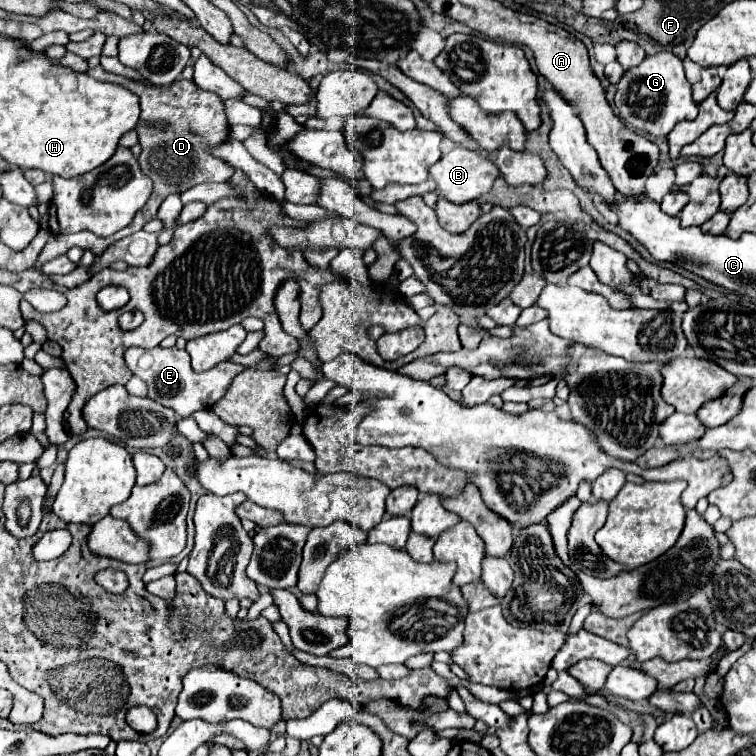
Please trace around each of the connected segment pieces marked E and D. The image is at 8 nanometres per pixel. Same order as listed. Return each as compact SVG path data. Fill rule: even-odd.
M131 347L125 353L125 361L127 367L133 371L133 375L141 377L147 387L149 387L149 397L165 407L175 409L175 413L179 413L179 417L191 417L195 411L201 409L211 409L227 391L229 383L233 381L233 377L241 371L245 371L243 365L235 365L229 361L223 361L219 365L213 367L213 375L201 375L195 373L189 365L189 355L177 347L173 349L139 349L139 347Z
M101 65L89 69L87 73L91 77L95 77L97 81L103 81L103 83L125 85L125 89L129 89L131 93L135 93L139 97L141 127L139 127L137 133L139 133L139 143L143 147L143 151L139 155L139 165L141 165L141 171L147 177L151 177L153 193L151 193L147 205L135 215L131 225L127 225L125 229L121 229L119 233L115 233L111 237L95 237L89 231L79 231L79 233L73 234L51 234L41 251L41 255L39 255L39 259L37 259L37 263L35 263L35 269L39 269L49 259L65 255L71 247L89 249L95 257L99 257L99 253L103 253L103 249L107 249L109 245L113 245L115 241L119 241L123 237L129 237L131 233L141 231L147 221L155 219L157 209L159 209L161 201L167 195L183 193L183 191L191 189L193 185L207 183L207 181L215 181L215 183L229 181L233 177L233 173L235 173L235 171L231 171L231 167L225 161L221 161L221 159L213 157L211 153L207 153L207 145L219 145L219 141L223 143L227 139L227 135L229 135L229 125L227 125L227 119L225 119L225 107L223 107L223 101L219 97L215 97L215 93L203 91L193 81L185 81L185 79L179 79L173 85L163 87L163 89L145 87L145 85L141 85L137 81L127 79L127 77L119 77L119 75L107 73L107 71L103 71ZM155 119L169 121L169 129L165 133L161 133L161 131L145 125L145 123L155 121Z

